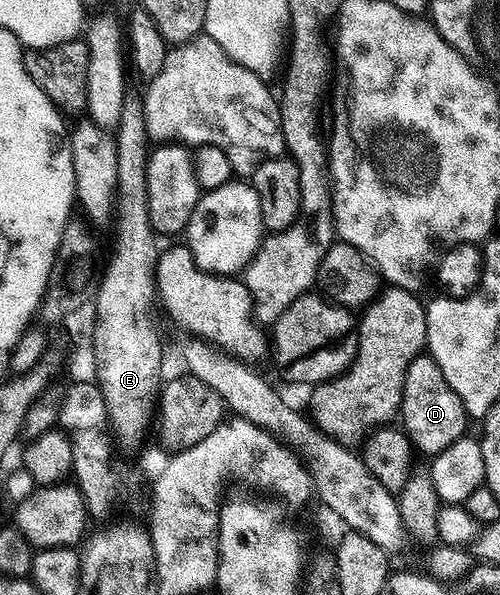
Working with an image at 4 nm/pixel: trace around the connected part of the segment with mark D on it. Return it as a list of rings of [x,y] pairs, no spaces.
[[[430,356],[414,358],[405,372],[405,384],[403,385],[403,399],[399,405],[399,414],[403,423],[401,429],[411,442],[416,451],[419,450],[426,456],[434,456],[441,453],[449,444],[453,444],[458,438],[468,433],[467,422],[469,415],[465,404],[461,404],[461,396],[449,388],[449,380],[441,376],[441,368]]]

